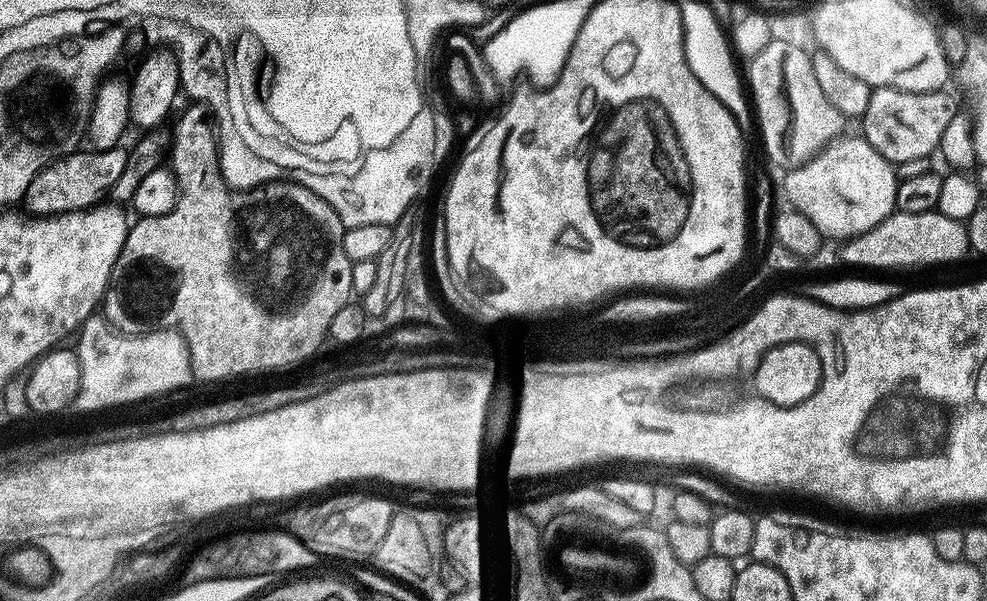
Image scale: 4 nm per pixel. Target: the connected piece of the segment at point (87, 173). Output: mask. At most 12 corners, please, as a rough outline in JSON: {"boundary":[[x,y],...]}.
{"boundary":[[77,150],[30,182],[36,218],[97,207],[130,156]]}

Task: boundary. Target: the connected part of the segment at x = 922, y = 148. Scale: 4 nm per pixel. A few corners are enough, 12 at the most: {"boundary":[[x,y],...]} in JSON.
{"boundary":[[876,88],[862,135],[893,165],[932,156],[947,91]]}

